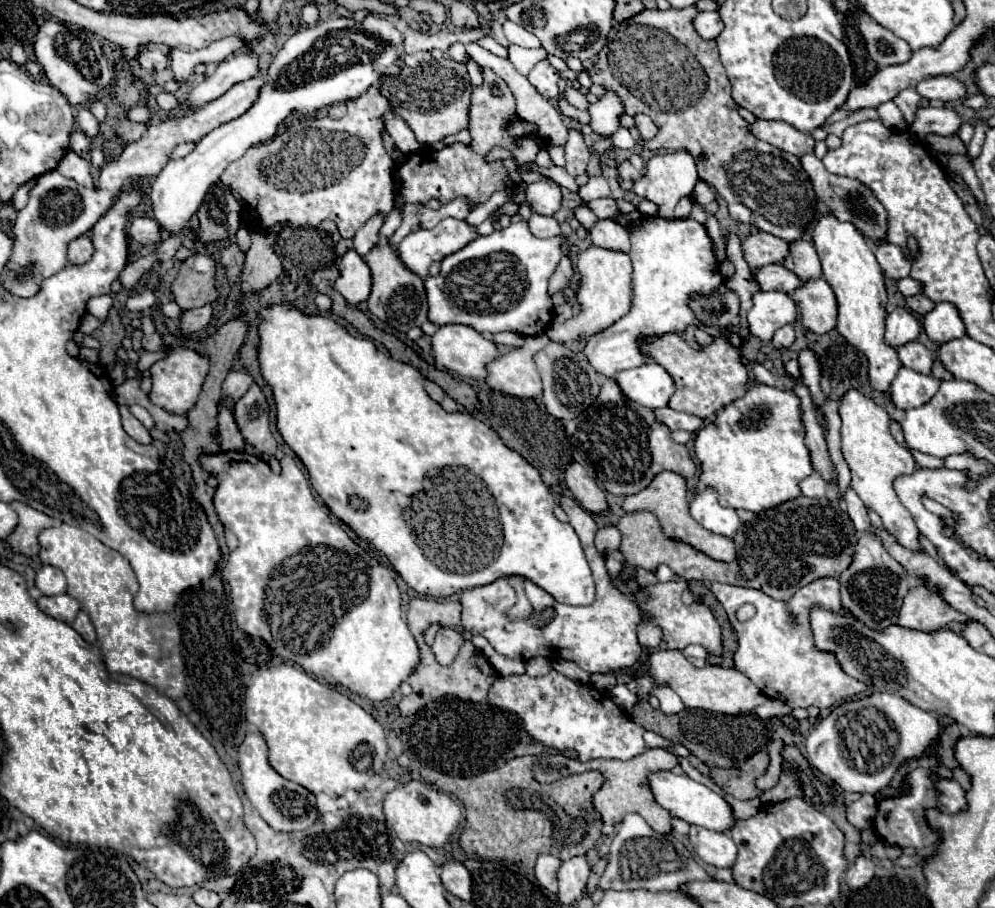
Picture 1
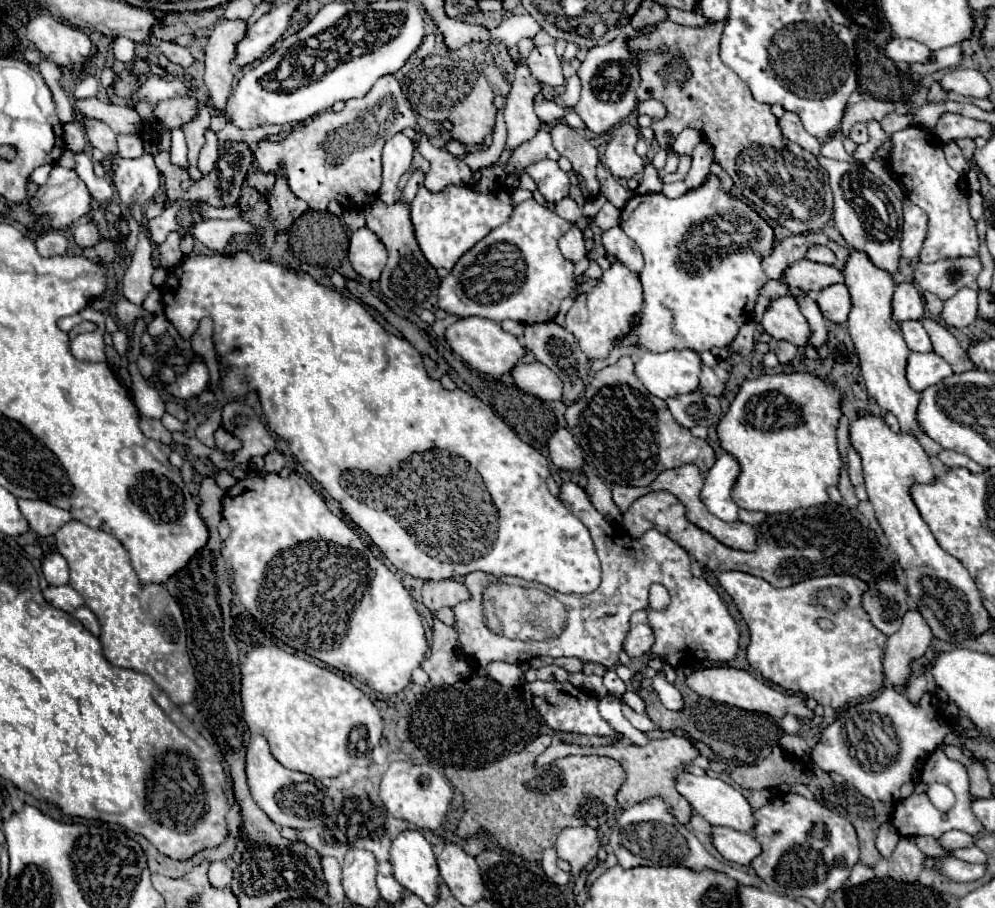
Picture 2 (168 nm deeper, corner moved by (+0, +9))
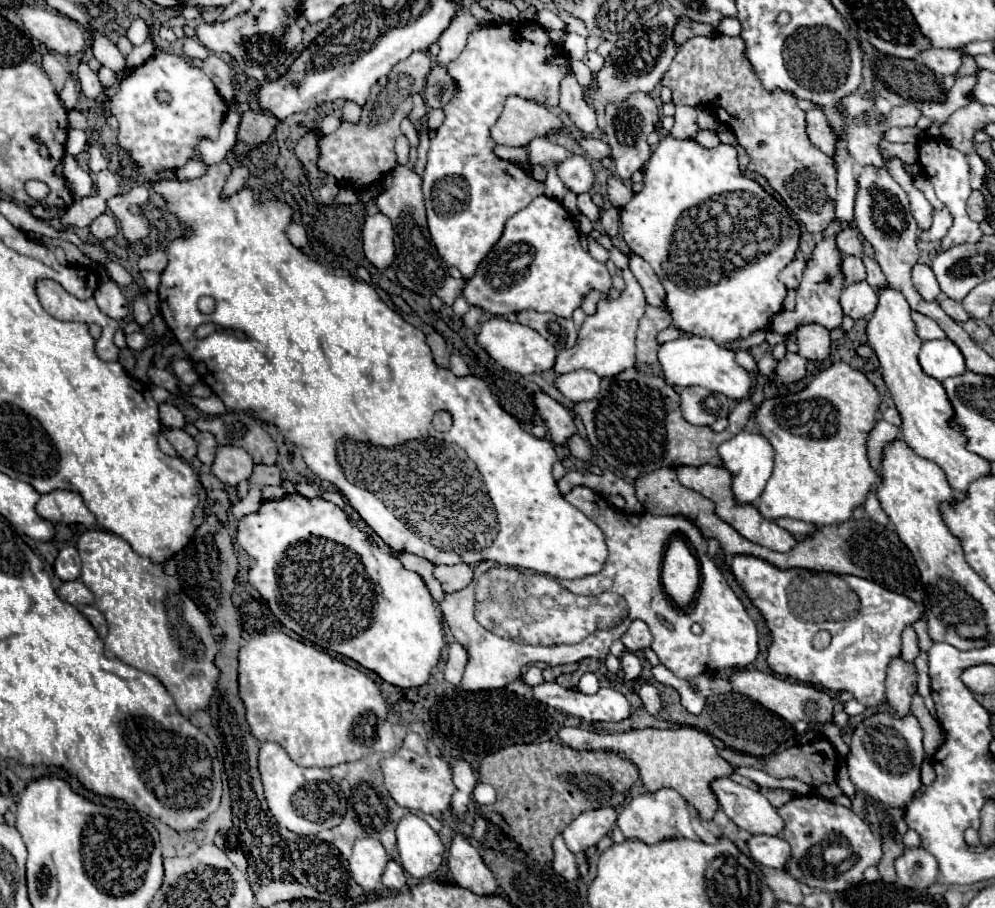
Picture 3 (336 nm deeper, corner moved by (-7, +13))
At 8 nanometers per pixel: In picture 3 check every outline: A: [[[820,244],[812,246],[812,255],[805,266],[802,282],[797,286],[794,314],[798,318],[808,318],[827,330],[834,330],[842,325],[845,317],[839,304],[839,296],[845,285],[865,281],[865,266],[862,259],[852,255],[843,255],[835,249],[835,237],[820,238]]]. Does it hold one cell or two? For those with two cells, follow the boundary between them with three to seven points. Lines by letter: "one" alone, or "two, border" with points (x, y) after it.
A: two, border (842, 254), (838, 262), (838, 268), (841, 271), (844, 285)

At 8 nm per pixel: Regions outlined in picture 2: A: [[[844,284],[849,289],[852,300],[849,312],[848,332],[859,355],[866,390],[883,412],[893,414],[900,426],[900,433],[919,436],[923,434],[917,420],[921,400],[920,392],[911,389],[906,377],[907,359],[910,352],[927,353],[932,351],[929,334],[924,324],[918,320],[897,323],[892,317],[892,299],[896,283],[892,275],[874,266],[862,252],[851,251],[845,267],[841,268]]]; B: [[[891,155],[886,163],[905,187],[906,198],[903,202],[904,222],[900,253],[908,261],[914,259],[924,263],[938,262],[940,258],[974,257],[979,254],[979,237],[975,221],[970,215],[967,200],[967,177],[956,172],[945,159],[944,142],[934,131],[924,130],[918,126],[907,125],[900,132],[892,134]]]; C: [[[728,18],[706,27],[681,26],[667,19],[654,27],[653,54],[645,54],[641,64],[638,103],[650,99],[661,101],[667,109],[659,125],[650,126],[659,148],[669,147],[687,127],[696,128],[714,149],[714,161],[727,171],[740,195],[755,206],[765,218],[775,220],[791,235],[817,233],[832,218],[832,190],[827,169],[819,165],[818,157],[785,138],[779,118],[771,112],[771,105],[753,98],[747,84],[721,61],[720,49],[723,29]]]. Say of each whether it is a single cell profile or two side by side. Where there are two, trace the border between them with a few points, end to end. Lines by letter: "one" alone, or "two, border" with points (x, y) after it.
A: two, border (900, 323), (903, 341), (912, 351)
B: two, border (906, 198), (908, 197), (927, 214), (926, 238), (920, 247), (917, 259)
C: one

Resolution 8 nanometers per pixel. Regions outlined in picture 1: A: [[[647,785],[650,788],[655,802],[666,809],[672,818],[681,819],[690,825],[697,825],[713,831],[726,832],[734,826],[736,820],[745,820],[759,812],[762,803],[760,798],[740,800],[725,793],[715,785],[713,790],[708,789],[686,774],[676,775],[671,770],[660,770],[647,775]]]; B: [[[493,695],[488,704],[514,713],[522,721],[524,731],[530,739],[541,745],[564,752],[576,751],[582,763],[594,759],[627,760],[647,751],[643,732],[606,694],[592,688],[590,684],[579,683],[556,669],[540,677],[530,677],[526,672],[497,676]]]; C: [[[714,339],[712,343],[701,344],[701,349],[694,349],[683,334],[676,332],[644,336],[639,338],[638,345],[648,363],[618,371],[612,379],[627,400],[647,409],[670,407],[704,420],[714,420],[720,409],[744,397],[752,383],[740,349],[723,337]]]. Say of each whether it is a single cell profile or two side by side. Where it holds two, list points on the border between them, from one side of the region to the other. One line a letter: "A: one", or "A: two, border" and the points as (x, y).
A: two, border (711, 790), (717, 792), (730, 806), (735, 820)
B: one
C: two, border (648, 362), (654, 361), (658, 363), (673, 379), (674, 391), (667, 401), (668, 406)

